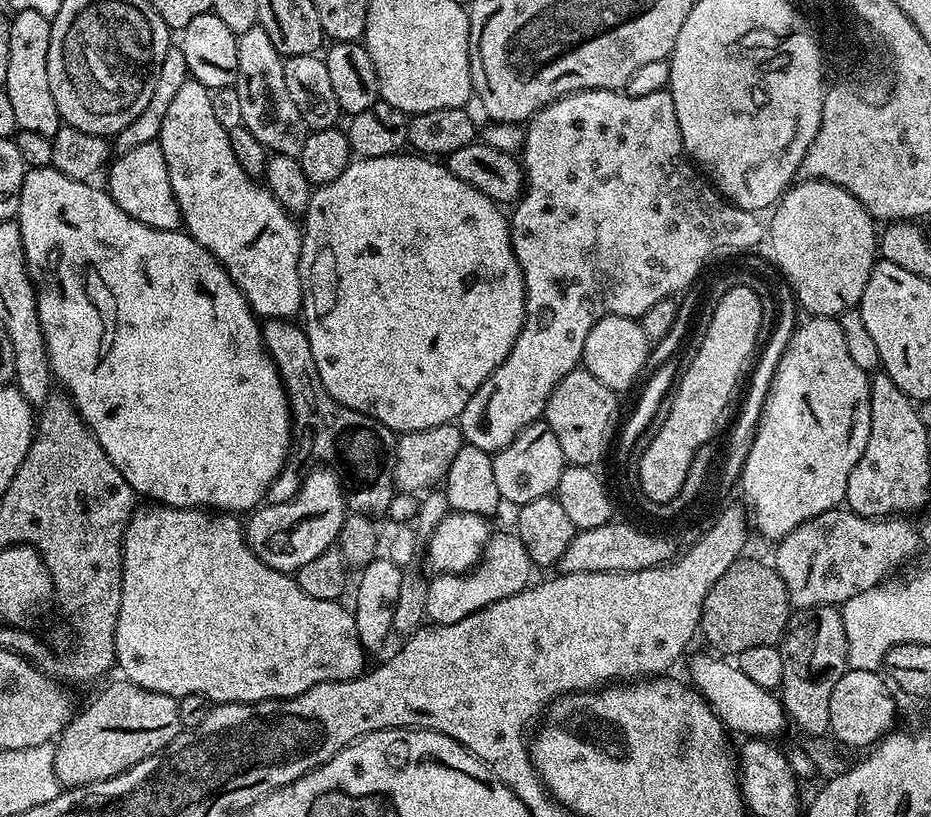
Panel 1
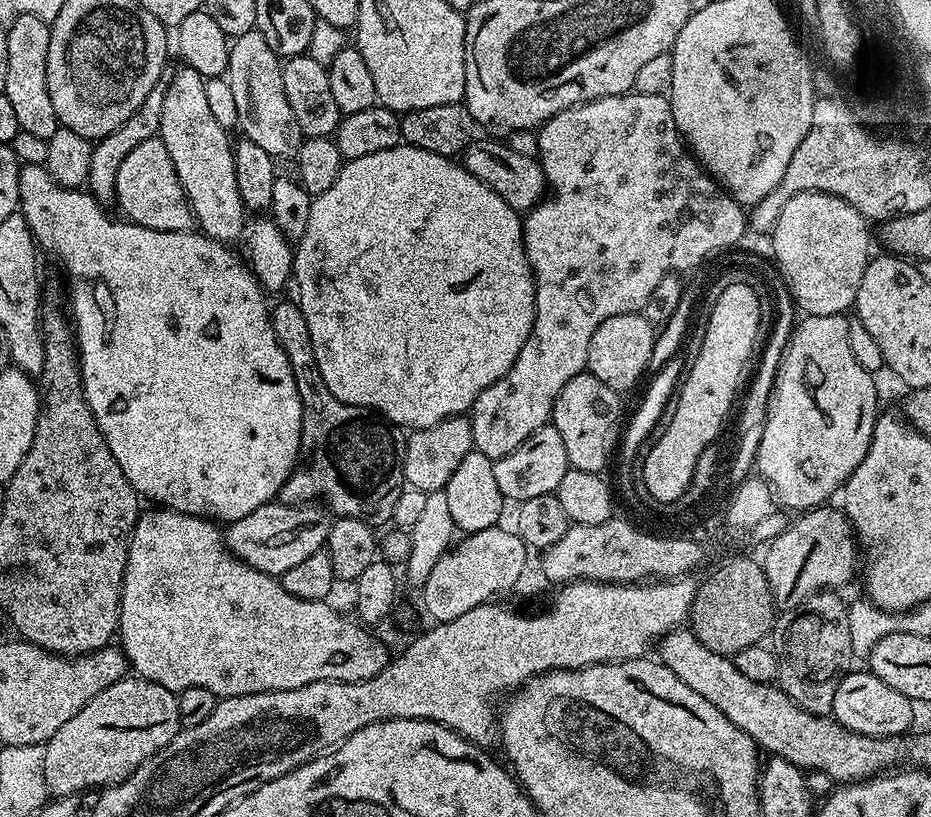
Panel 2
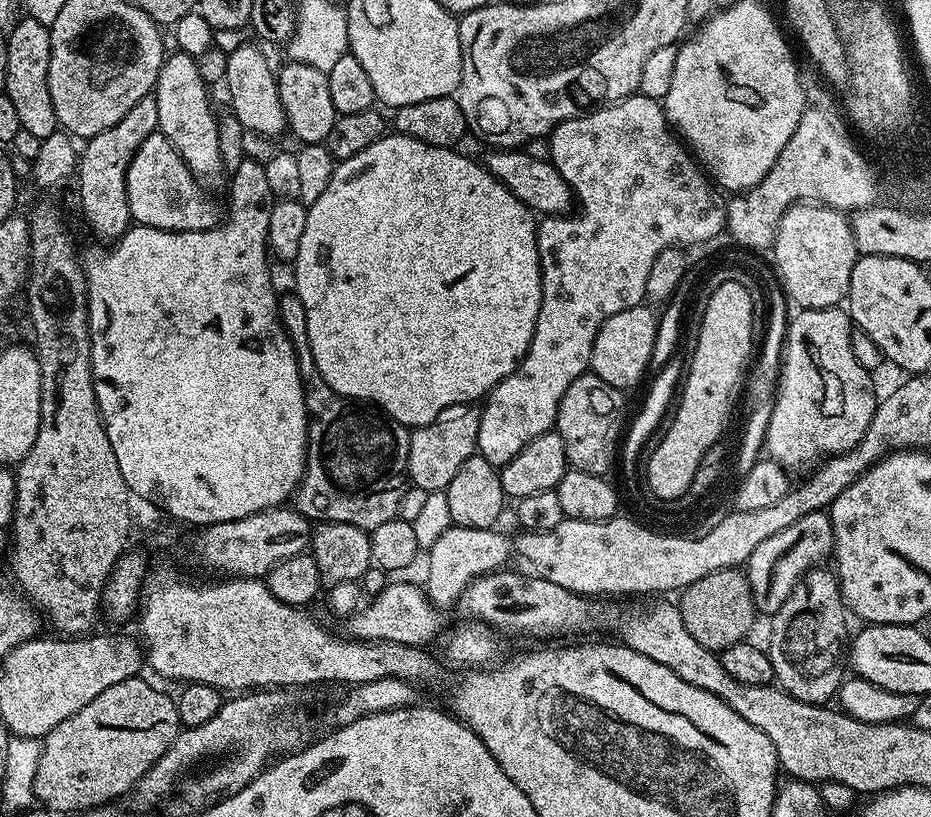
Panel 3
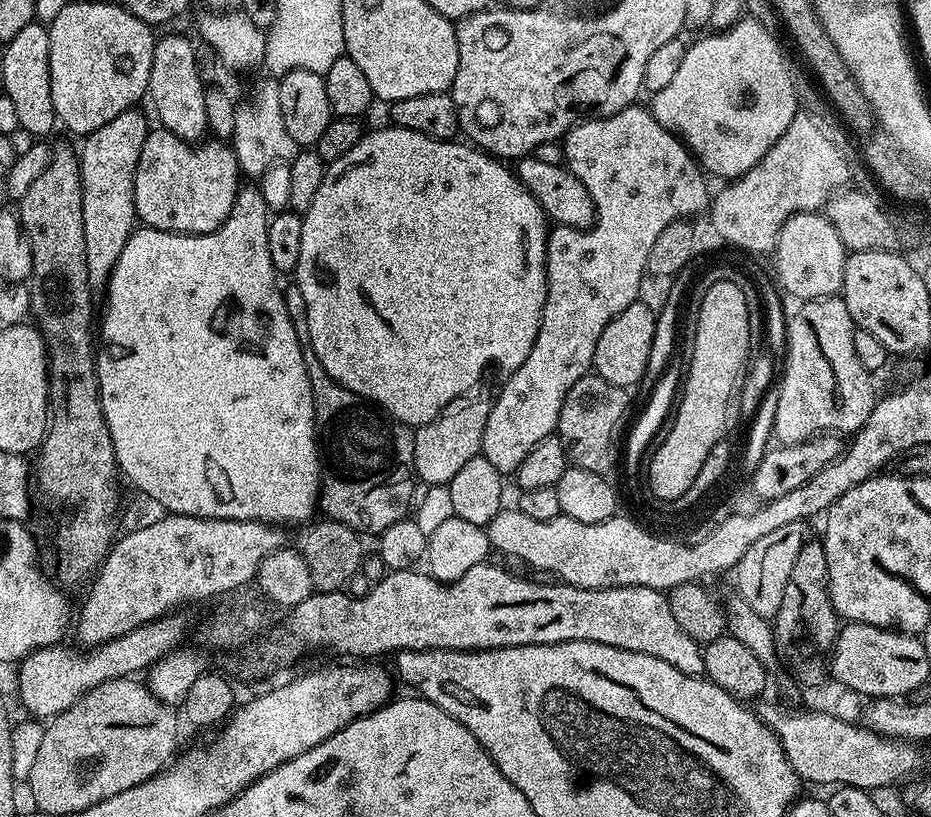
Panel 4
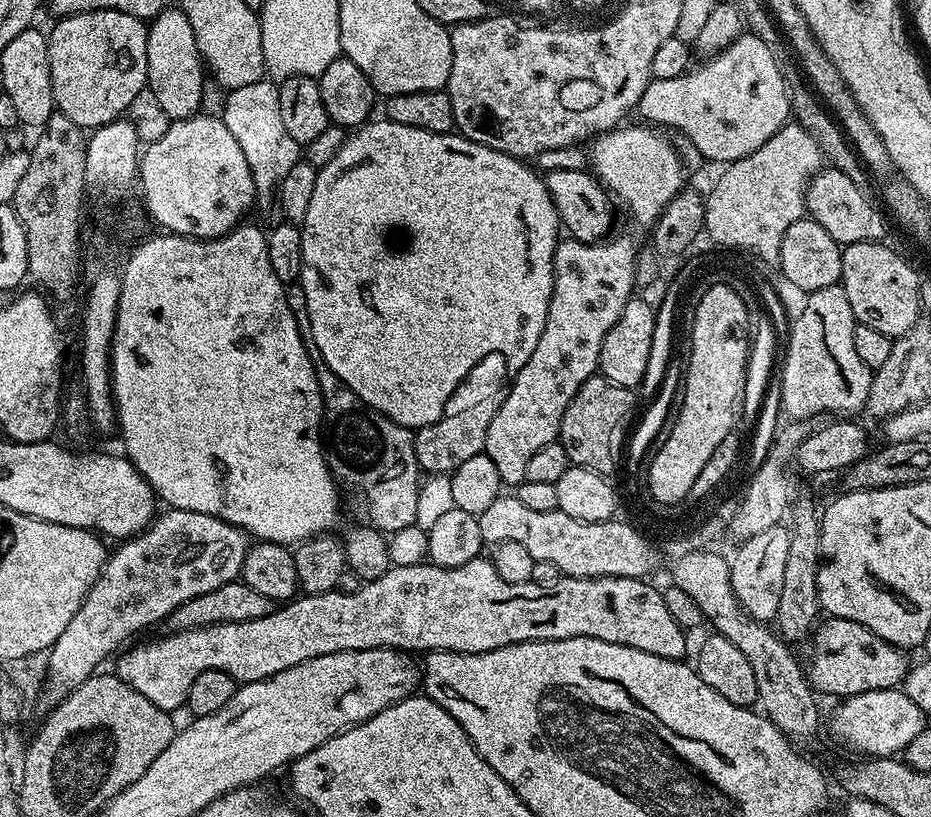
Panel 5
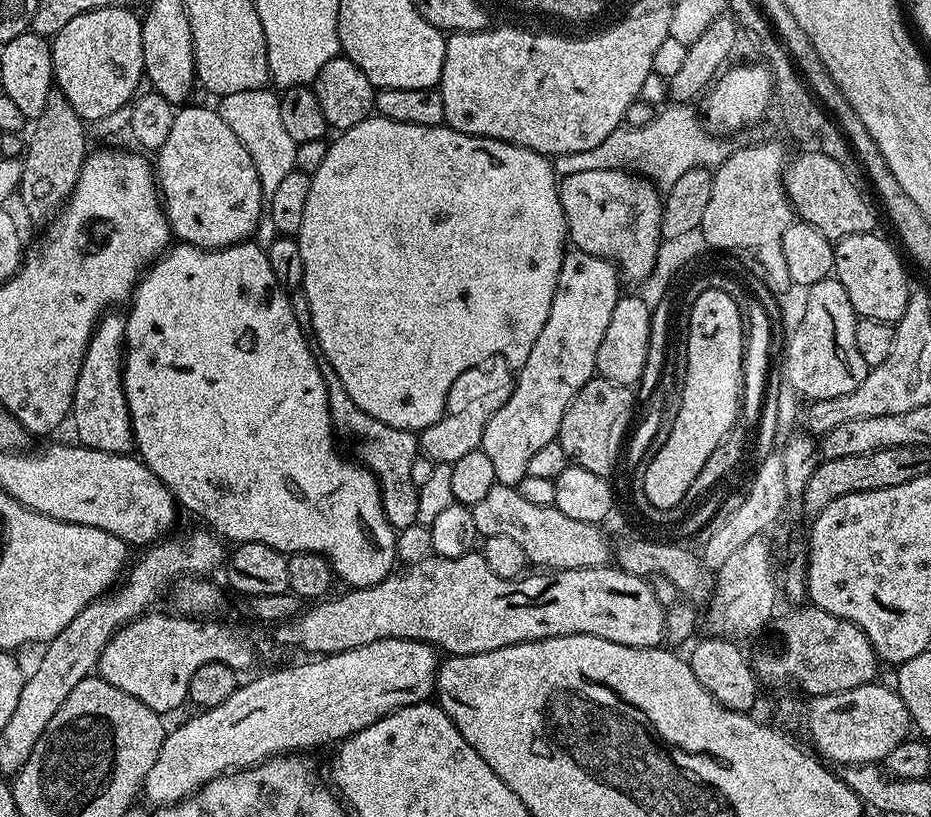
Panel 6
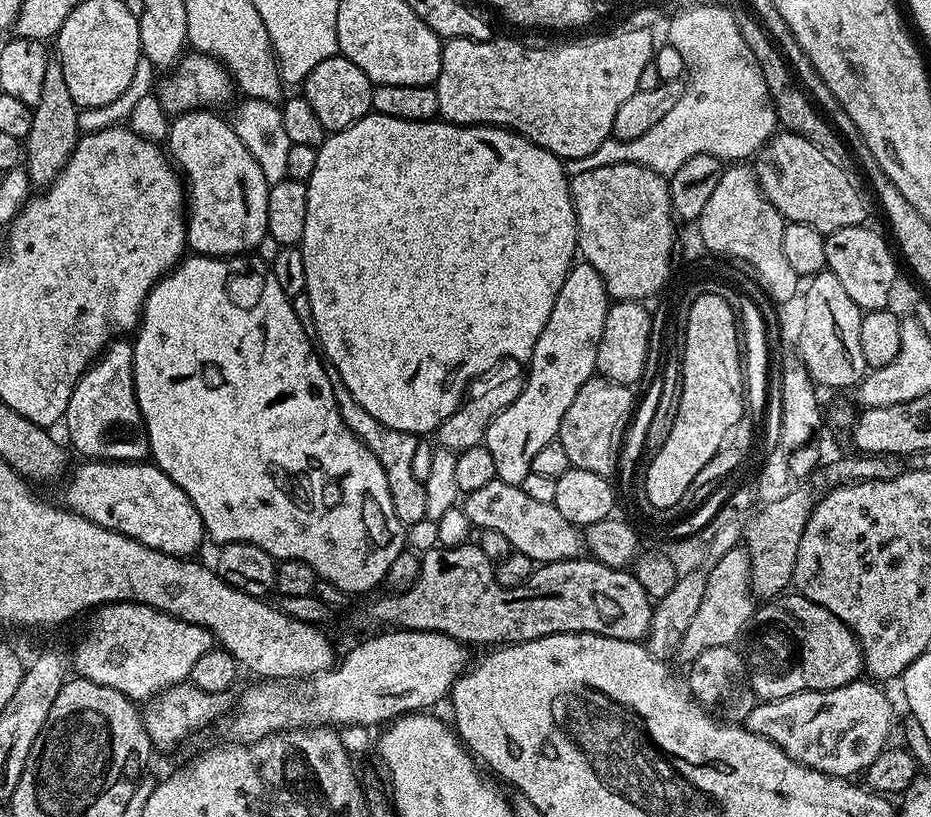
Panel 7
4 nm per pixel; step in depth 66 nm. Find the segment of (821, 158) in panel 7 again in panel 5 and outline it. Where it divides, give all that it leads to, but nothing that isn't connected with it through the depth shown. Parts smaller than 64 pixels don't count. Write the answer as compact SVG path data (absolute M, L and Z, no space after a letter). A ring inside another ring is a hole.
M828 166L809 179L804 194L807 215L818 221L838 245L854 242L880 242L884 237L884 220L876 208L868 204L865 189L859 188L839 168Z

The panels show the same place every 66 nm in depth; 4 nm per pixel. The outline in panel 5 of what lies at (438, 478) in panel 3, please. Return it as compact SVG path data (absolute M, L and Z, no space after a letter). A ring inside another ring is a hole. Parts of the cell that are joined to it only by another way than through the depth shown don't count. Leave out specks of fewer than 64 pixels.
M500 352L486 354L486 358L472 367L470 374L466 374L454 394L450 394L444 407L444 415L438 418L438 422L415 429L414 454L425 473L451 474L458 470L458 466L462 466L462 462L483 453L486 430L490 430L490 422L494 422L494 414L498 414L506 398L509 383L510 369Z

